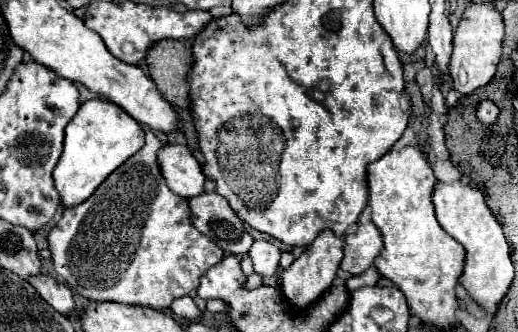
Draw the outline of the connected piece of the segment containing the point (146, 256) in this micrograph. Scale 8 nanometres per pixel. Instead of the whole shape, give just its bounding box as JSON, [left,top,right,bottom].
[48,127,224,309]

